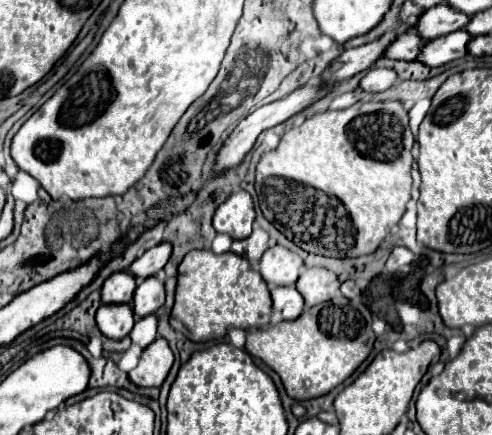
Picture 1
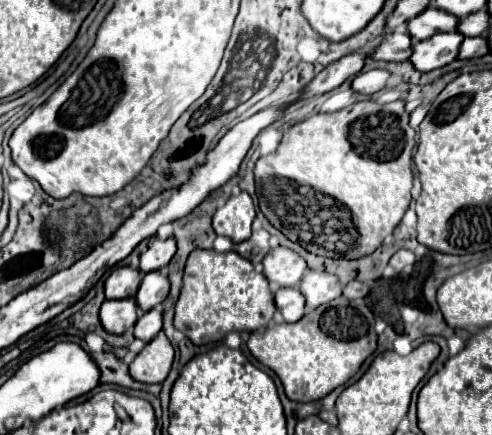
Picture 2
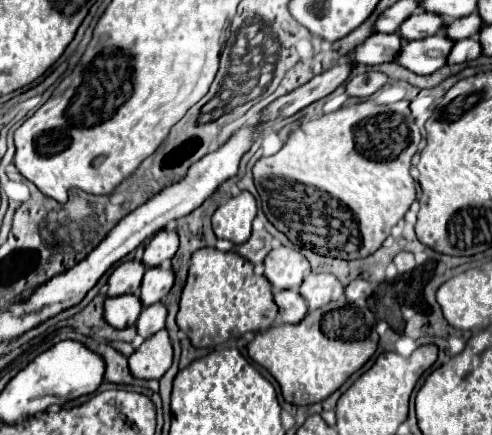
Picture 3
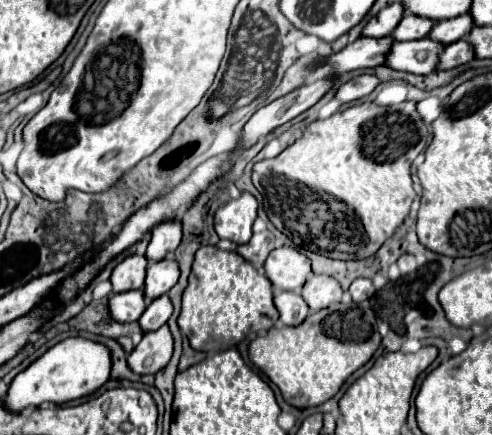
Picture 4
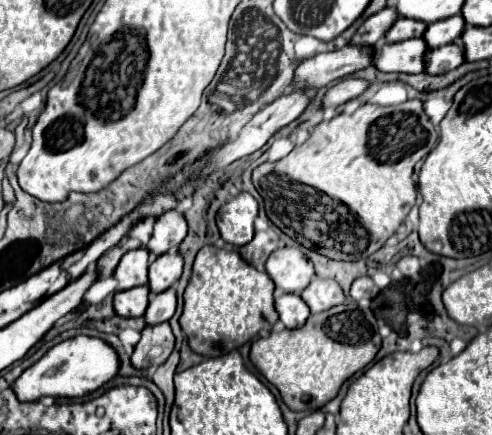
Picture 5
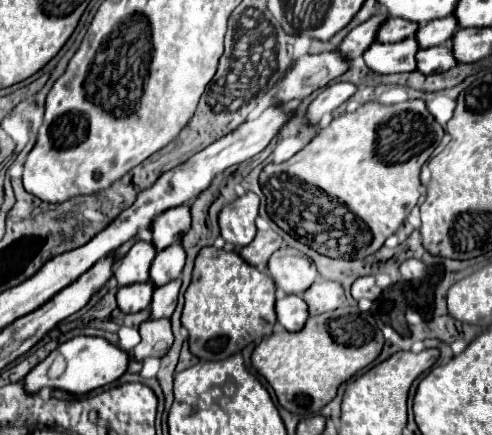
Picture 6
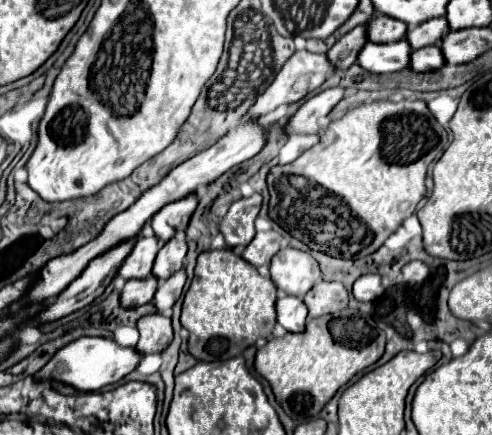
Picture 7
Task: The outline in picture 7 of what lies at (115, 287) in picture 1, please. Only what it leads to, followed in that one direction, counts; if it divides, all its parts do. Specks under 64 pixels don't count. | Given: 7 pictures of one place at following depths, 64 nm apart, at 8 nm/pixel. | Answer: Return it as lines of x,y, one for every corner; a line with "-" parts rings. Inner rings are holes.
142,236
134,244
134,248
126,256
126,260
122,262
118,276
122,276
124,280
142,280
142,278
150,276
158,250
160,250
160,242
156,242
156,236
152,236
152,238

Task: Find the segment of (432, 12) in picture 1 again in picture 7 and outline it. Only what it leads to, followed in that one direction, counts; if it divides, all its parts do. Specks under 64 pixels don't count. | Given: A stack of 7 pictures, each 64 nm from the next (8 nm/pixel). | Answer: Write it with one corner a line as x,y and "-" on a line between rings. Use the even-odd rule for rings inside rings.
378,16
376,20
368,22
368,40
376,44
402,40
406,32
408,32
408,26
402,20
392,20
388,16

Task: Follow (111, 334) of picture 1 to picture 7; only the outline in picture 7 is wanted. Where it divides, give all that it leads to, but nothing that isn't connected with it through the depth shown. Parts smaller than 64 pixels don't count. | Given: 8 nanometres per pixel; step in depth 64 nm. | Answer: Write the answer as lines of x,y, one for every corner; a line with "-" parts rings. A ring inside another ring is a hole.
150,274
144,280
128,280
120,292
120,304
124,308
138,308
142,304
148,304
156,292
158,280

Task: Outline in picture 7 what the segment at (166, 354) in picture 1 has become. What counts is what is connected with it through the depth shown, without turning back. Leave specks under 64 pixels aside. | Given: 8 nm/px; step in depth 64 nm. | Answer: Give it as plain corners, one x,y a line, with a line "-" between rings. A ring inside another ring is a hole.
152,314
138,320
140,342
136,350
140,354
160,354
172,342
172,324
168,316

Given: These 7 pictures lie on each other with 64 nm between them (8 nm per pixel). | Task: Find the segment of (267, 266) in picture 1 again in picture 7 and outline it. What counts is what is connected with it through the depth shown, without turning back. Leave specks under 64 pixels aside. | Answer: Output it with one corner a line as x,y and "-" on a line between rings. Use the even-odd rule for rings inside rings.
288,246
272,258
270,278
278,290
292,296
304,296
320,280
320,268
308,252

